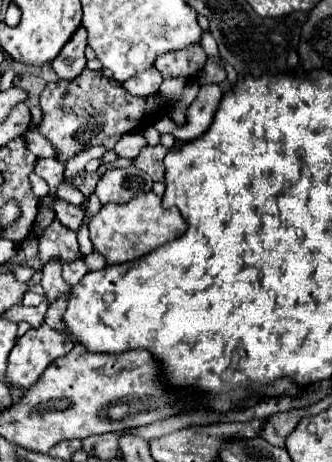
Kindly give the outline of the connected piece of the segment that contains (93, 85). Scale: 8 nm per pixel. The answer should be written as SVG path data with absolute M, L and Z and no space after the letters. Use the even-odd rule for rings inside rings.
M84 68L84 72L70 80L58 80L46 86L40 96L40 108L44 110L44 120L40 124L40 134L48 138L56 150L56 160L66 164L70 158L78 156L88 146L104 146L108 150L120 140L122 130L140 130L144 128L144 118L150 114L154 100L154 112L162 106L160 96L138 98L132 96L126 88L110 86L108 78L102 72ZM66 130L72 130L66 134Z

